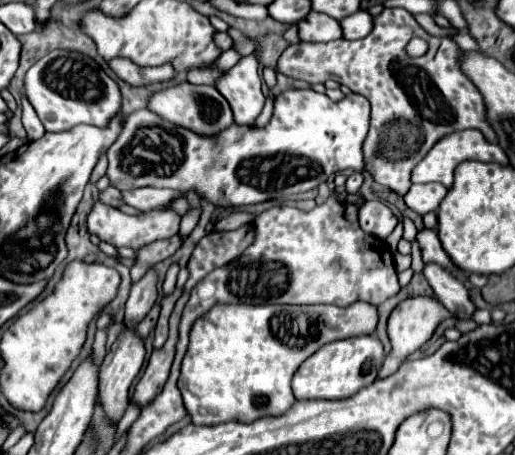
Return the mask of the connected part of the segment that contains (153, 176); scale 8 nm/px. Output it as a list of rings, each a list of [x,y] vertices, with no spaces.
[[[289,89],[277,95],[287,99],[275,99],[275,113],[265,127],[233,123],[217,135],[197,135],[185,127],[165,121],[149,109],[139,109],[125,117],[123,131],[107,149],[107,177],[111,185],[121,191],[137,187],[175,189],[183,191],[183,195],[195,191],[201,199],[225,209],[305,193],[339,171],[363,171],[361,145],[369,123],[369,103],[361,95],[359,99],[351,99],[353,95],[355,93],[343,97],[341,101],[331,101],[327,95],[311,89]]]

